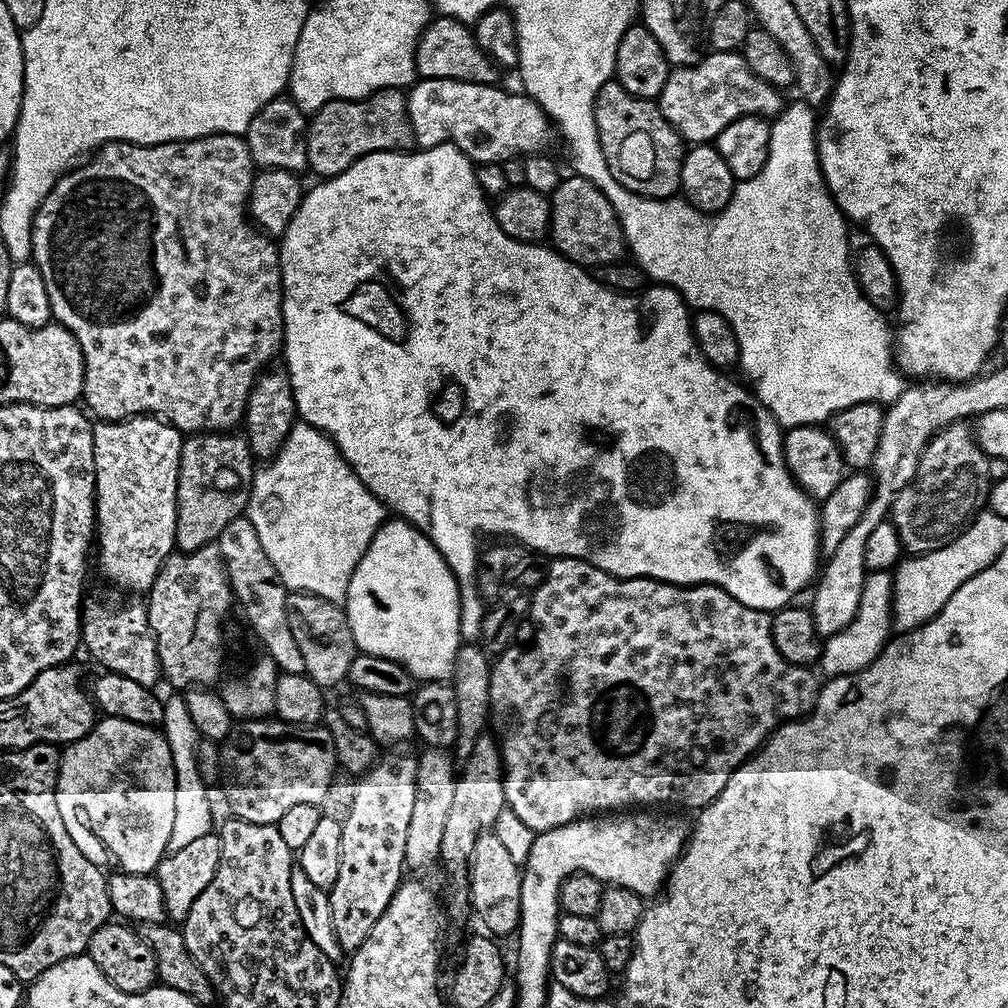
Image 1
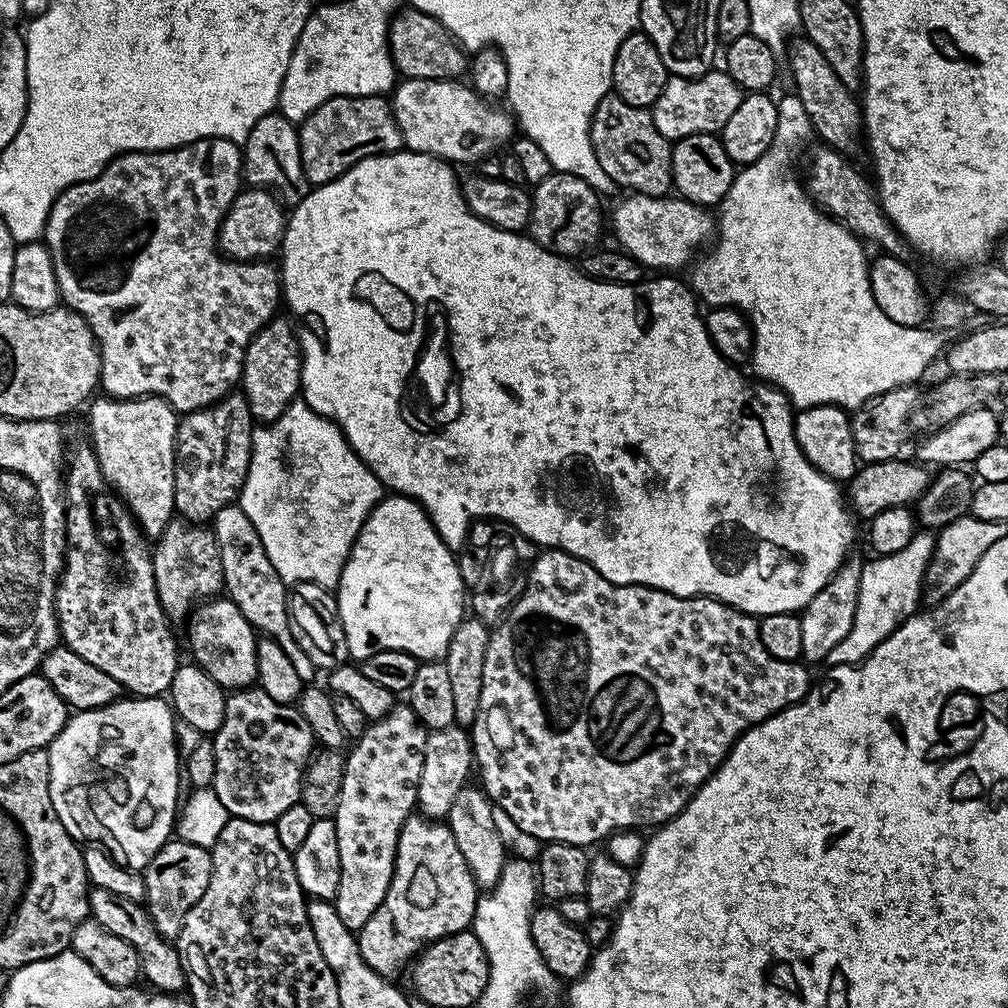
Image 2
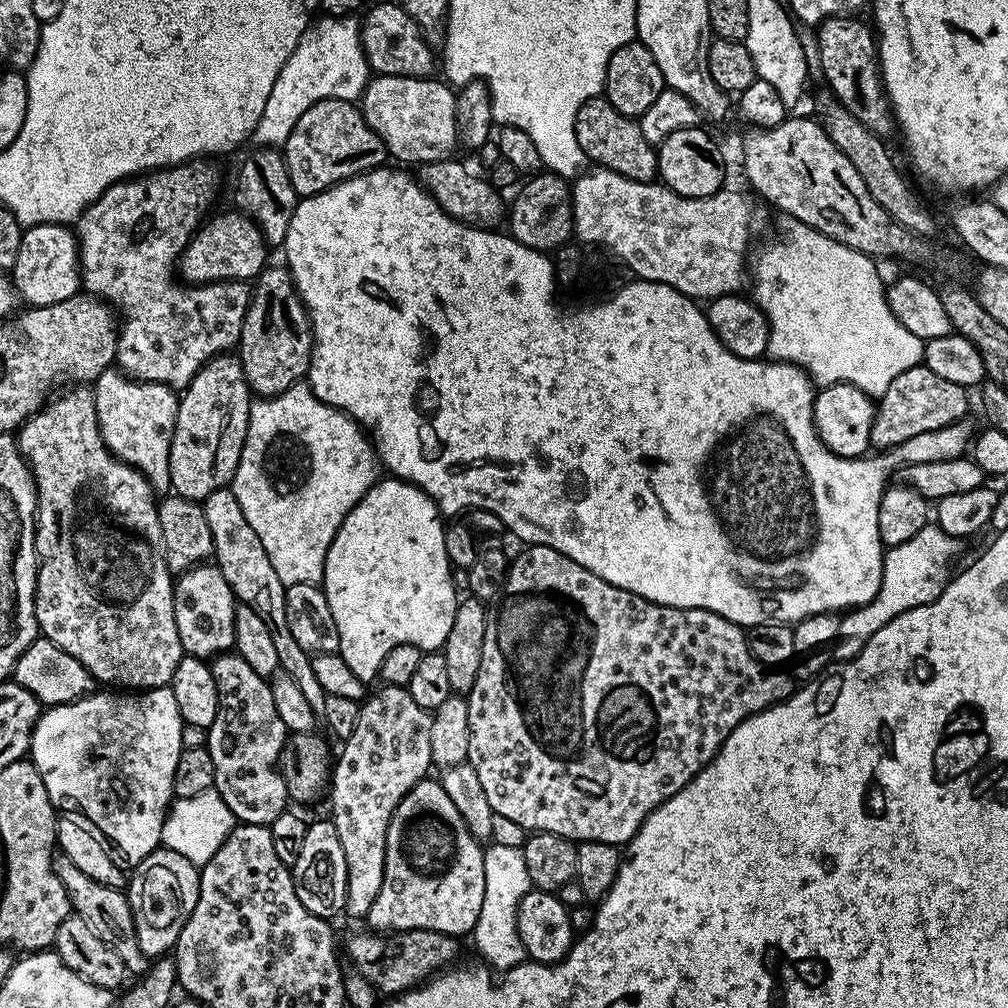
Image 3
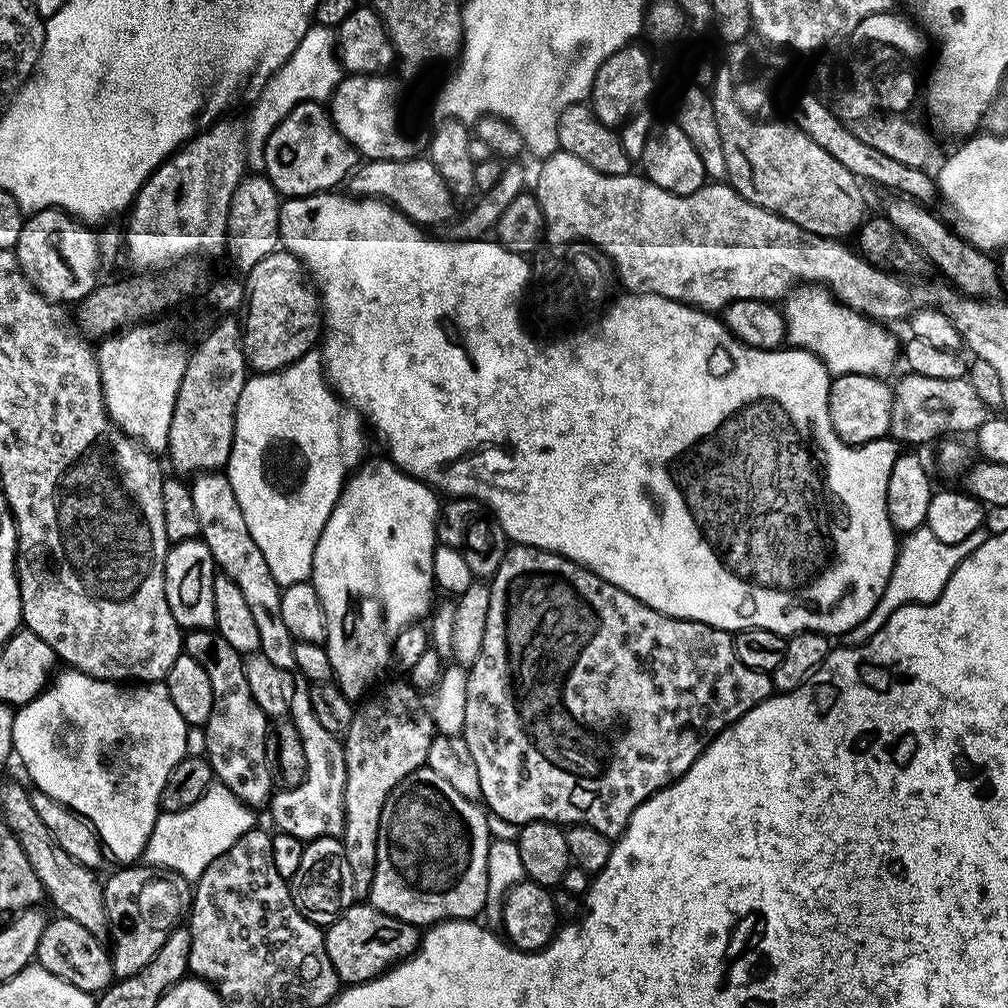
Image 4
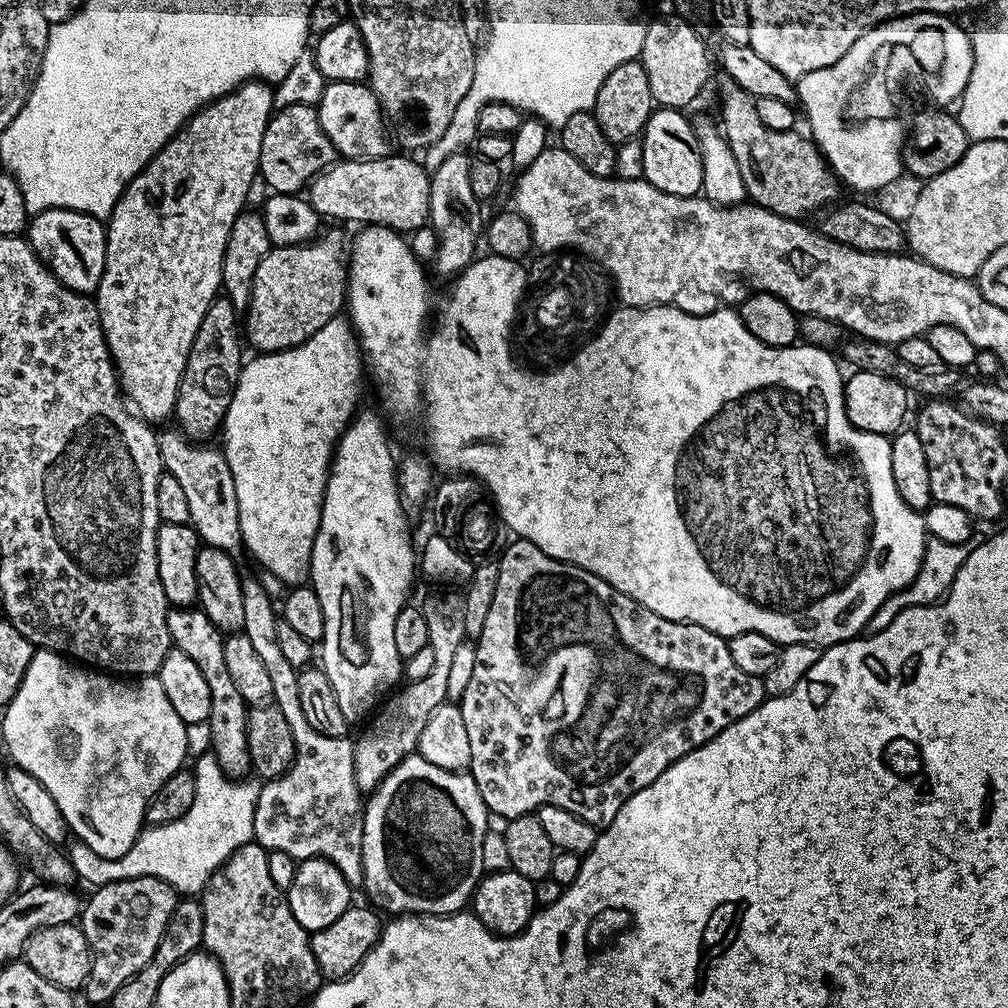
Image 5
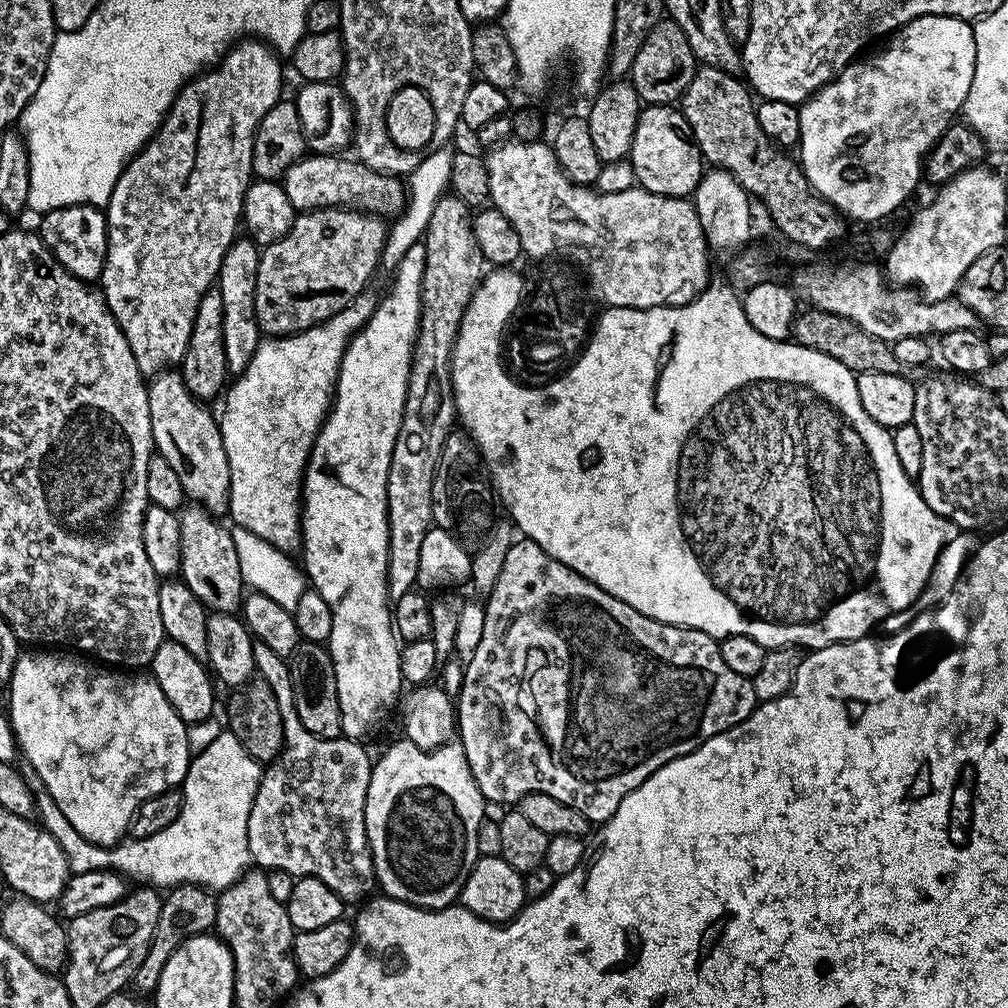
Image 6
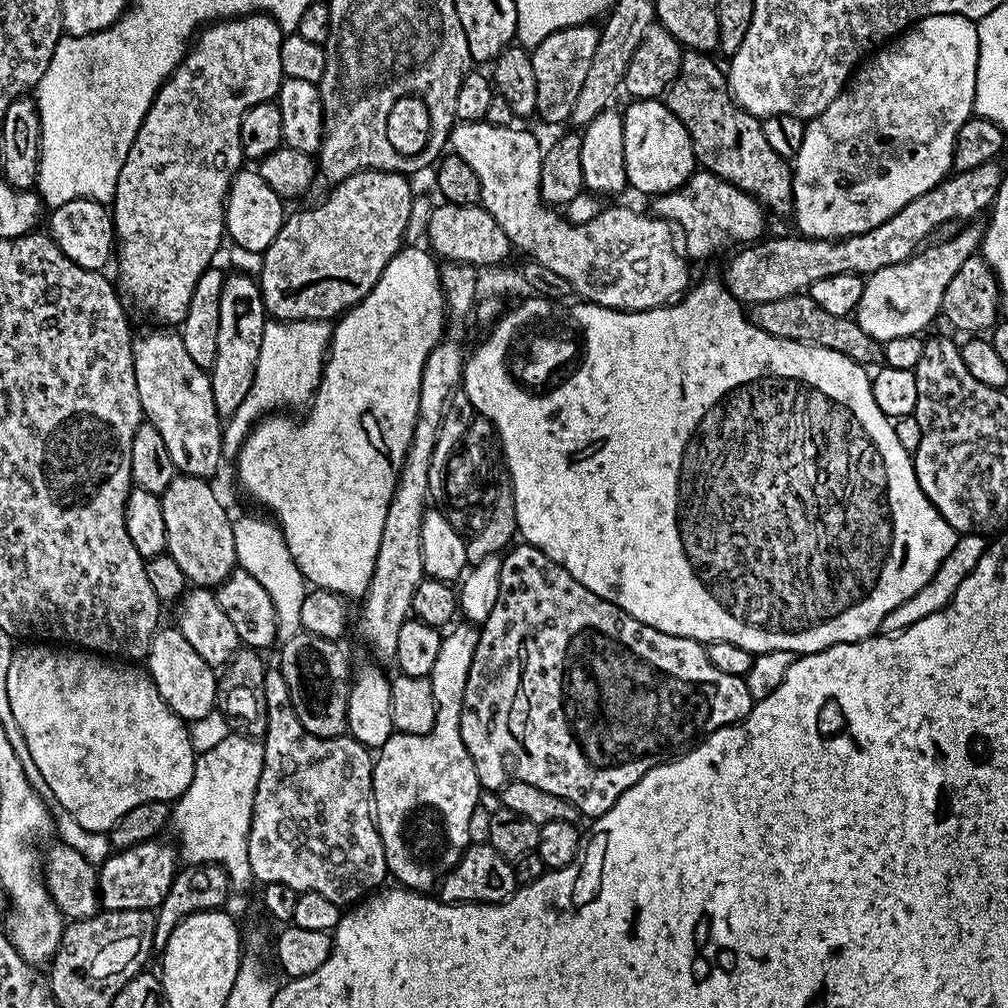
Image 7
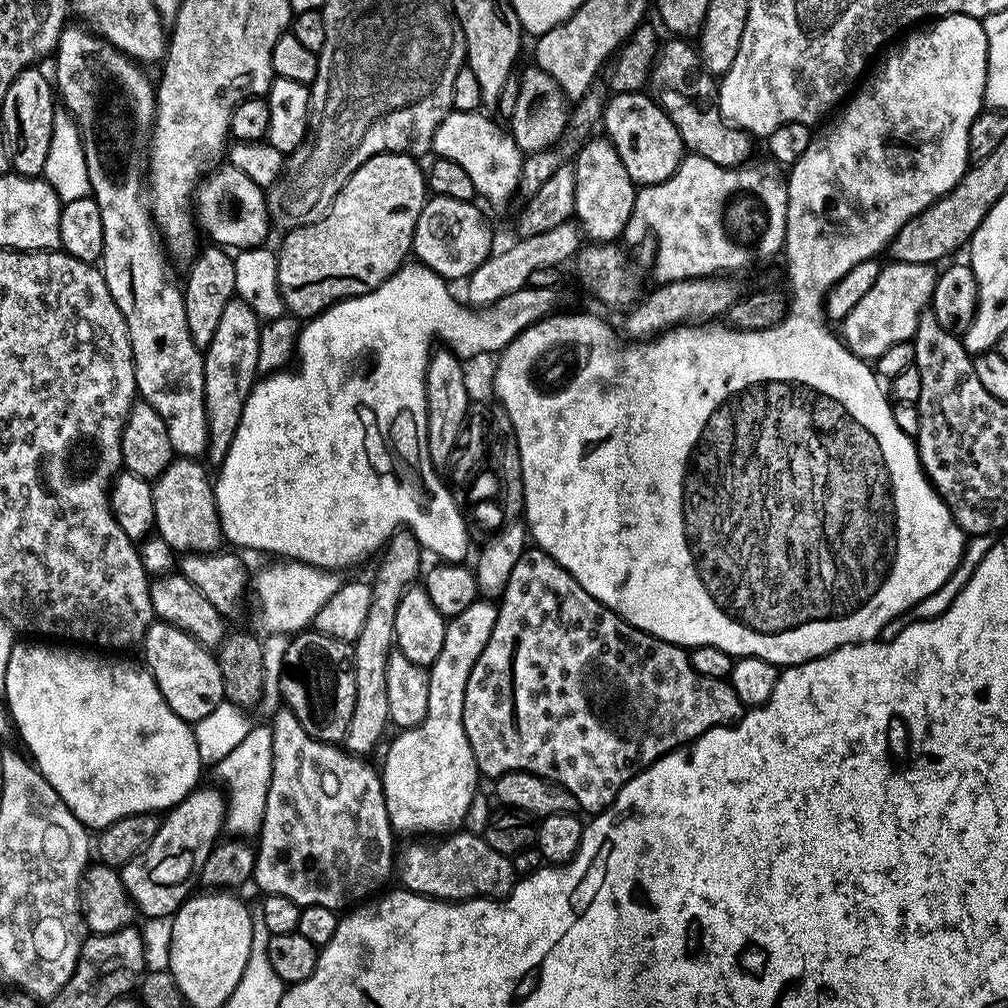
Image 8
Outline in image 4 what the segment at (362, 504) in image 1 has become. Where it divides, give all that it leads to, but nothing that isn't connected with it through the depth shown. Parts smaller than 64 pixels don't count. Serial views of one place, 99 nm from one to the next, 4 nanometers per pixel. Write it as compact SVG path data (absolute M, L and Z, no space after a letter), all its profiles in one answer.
M310 351L298 362L294 362L277 372L252 374L245 380L242 398L238 398L238 406L236 407L234 446L230 450L226 475L230 486L234 486L234 498L238 498L238 506L242 506L242 515L246 517L246 526L250 530L250 538L254 538L254 542L258 542L258 550L262 550L262 554L266 557L266 562L270 566L270 574L274 574L274 582L278 582L281 586L297 584L303 580L311 581L314 550L318 546L318 538L322 538L322 530L326 526L338 498L344 493L344 485L347 484L349 476L355 473L365 459L364 428L366 429L366 424L360 413L351 404L340 399L332 385L328 383L324 371L324 357L319 351Z

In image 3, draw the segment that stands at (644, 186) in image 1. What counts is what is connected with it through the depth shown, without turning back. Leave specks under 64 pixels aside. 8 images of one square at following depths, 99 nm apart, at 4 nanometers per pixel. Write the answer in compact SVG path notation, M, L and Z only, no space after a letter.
M603 95L587 100L578 110L576 133L578 146L582 146L585 157L593 165L608 168L628 180L652 182L657 179L657 149L650 142L646 142L639 123L633 117L618 114L618 110L614 110L614 106L610 106L610 102Z

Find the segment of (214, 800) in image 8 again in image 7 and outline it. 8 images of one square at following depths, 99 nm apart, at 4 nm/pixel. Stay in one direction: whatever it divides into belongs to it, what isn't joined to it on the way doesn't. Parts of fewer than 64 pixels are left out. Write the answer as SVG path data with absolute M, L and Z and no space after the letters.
M161 842L139 844L133 848L113 851L99 865L96 887L100 889L100 903L107 911L155 910L166 898L178 871L178 852L175 847Z

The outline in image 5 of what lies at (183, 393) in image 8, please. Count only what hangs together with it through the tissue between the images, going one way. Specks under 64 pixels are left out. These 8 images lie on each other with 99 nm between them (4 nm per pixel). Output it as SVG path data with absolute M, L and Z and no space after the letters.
M176 430L164 433L161 431L158 439L163 471L169 476L178 478L182 491L185 492L190 502L190 523L193 530L200 535L201 541L207 547L233 554L239 553L238 550L241 551L244 539L242 538L242 526L238 522L238 490L234 490L234 474L230 474L230 466L226 462L223 451L219 447L208 448L212 446L193 442Z

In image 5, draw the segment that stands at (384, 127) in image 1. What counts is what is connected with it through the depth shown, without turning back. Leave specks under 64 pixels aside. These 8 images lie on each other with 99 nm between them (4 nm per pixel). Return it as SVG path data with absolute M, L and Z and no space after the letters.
M295 104L273 111L268 119L266 134L262 134L258 176L272 187L273 193L296 194L307 189L312 177L336 163L337 159L336 147L330 138L326 138L315 107L311 104Z

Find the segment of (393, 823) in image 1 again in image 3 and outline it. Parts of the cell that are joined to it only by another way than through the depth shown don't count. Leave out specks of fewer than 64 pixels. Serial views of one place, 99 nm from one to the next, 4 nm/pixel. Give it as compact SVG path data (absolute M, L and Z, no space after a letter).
M380 686L376 693L369 695L367 699L361 703L360 713L358 714L358 726L354 726L354 734L350 734L350 738L343 741L340 757L336 760L336 769L330 772L330 788L332 784L332 813L330 819L332 825L338 830L338 842L342 842L342 854L346 854L346 902L344 903L344 912L347 915L367 917L370 906L374 906L374 898L378 898L378 890L382 890L382 874L386 870L386 830L390 830L390 818L394 814L394 810L398 806L398 802L402 802L402 798L406 798L406 794L419 782L429 775L428 768L433 767L432 755L430 754L430 726L432 725L432 713L427 712L422 706L418 706L418 702L414 702L414 698L410 698L407 688L390 688Z

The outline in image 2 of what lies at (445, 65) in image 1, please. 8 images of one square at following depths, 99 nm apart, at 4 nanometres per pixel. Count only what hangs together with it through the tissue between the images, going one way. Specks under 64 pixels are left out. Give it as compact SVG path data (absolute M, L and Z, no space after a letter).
M411 6L392 17L388 49L397 73L410 80L455 80L467 73L470 63L464 49L437 20Z

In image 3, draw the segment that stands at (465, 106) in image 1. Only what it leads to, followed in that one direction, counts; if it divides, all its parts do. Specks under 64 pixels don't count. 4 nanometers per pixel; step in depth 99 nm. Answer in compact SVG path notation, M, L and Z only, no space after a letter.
M373 75L364 88L362 111L366 122L380 135L382 142L387 146L389 157L401 165L419 166L435 160L447 160L455 153L452 151L458 148L456 98L453 89L443 79Z

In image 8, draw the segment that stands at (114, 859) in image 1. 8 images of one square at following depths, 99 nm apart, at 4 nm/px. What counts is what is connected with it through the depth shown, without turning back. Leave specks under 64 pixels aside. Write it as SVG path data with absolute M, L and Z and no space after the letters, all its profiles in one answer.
M22 642L14 644L2 696L11 713L11 720L19 739L24 739L25 746L23 745L23 747L26 749L27 755L34 761L37 770L44 775L46 782L50 782L50 786L54 786L54 790L60 795L62 802L66 802L69 810L84 823L85 828L99 830L118 822L118 818L126 818L130 814L139 812L159 813L161 810L172 808L175 804L180 804L185 800L197 787L196 779L199 778L200 771L202 771L198 758L196 733L189 721L178 718L178 714L174 714L174 710L170 710L166 698L162 698L152 673L148 671L147 667L141 666L139 663L137 663L138 665L131 664L128 660L115 660L112 657L115 655L101 654L96 650L85 650L80 646L61 646L56 642L36 643L40 644L22 644Z

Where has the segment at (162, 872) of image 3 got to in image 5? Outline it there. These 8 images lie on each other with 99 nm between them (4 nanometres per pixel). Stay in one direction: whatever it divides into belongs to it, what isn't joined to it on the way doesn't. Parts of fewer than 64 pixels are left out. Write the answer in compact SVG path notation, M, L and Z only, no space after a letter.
M149 876L101 884L93 892L96 893L86 900L78 917L92 951L90 974L82 992L88 995L90 1003L107 1005L114 990L138 974L138 970L150 962L150 954L158 950L158 942L166 931L166 922L170 922L178 893L166 882Z

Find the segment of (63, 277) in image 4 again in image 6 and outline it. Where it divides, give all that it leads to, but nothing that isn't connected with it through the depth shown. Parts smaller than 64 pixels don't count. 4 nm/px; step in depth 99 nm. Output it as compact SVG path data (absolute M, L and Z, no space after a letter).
M71 204L43 213L38 235L54 258L72 276L89 282L99 281L108 253L108 222L105 213L91 204Z

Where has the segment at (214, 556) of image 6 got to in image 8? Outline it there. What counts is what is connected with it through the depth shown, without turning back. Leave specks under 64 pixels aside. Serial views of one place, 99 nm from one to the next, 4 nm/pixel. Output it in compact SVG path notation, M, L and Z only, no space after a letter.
M196 458L173 459L172 464L166 466L152 484L155 535L166 538L168 545L180 554L214 552L222 544L216 490L210 479L210 472L208 476L209 469L200 463Z

